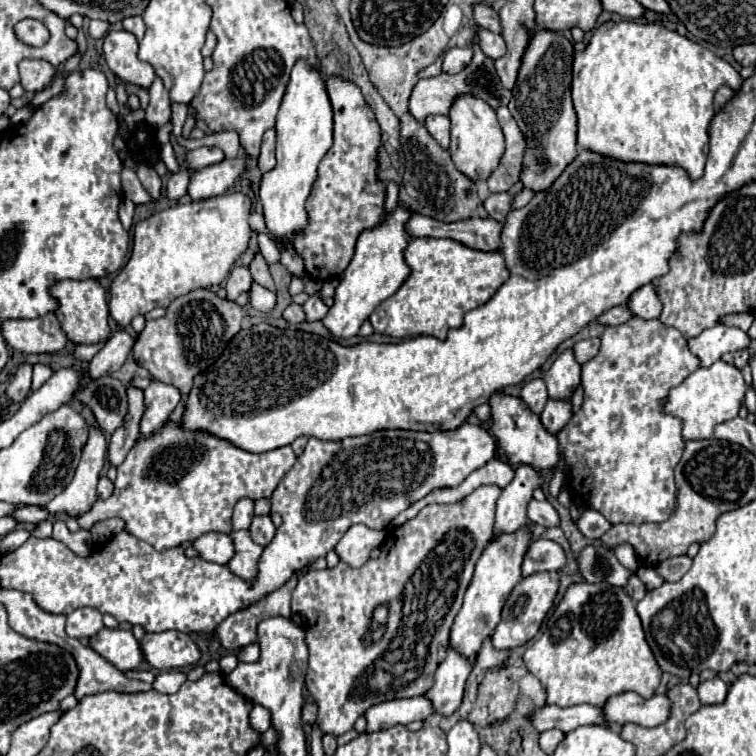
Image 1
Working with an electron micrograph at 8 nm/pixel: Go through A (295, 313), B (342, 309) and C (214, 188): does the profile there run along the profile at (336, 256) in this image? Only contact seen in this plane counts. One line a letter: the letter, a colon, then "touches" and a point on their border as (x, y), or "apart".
A: apart
B: touches (356, 242)
C: apart

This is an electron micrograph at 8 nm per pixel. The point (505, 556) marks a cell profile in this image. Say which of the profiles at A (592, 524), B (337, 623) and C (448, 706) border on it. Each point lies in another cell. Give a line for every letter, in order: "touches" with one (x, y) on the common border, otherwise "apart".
A: apart
B: touches (465, 593)
C: touches (460, 654)

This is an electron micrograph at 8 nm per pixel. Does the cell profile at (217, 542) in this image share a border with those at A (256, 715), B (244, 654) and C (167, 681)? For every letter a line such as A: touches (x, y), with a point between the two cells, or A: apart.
A: apart
B: apart
C: apart

